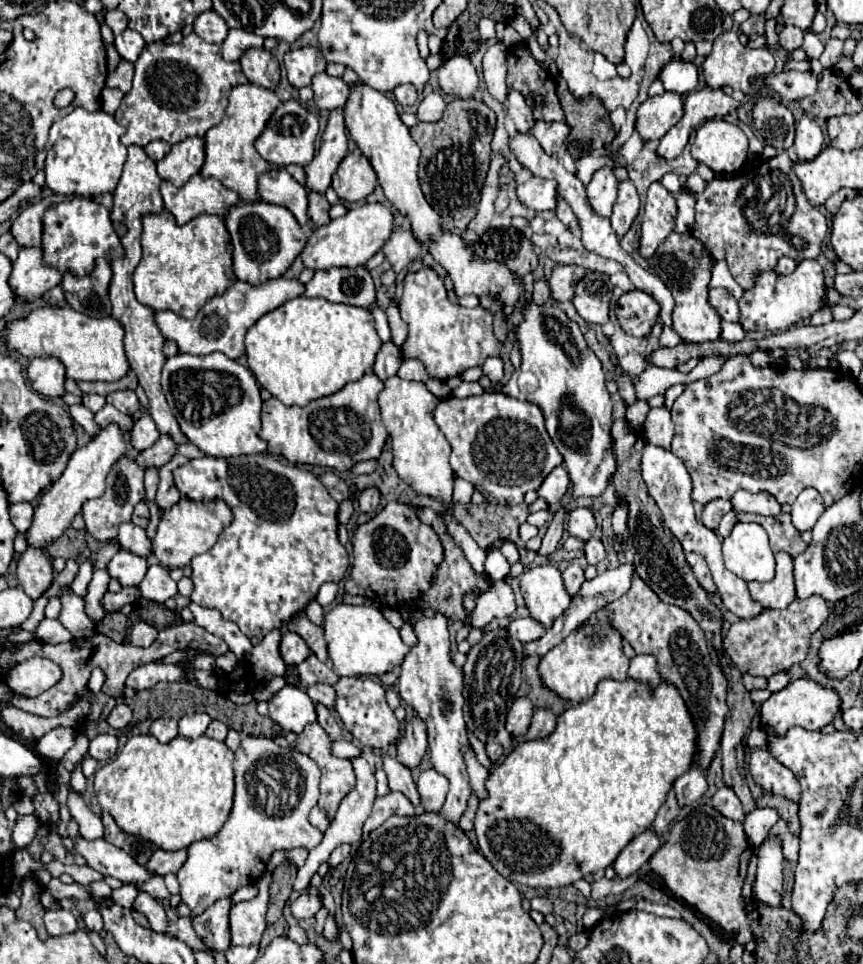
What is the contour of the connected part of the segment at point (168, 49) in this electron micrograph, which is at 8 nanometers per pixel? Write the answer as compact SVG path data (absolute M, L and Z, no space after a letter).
M190 33L184 37L182 43L168 45L168 43L150 43L144 47L142 55L134 63L136 73L132 81L130 93L122 99L120 109L114 113L116 121L126 129L126 135L122 137L122 143L128 145L140 145L146 147L154 139L162 139L166 143L178 143L186 137L204 135L210 127L218 125L224 117L224 111L228 107L228 95L236 85L248 83L248 77L242 73L240 63L228 63L222 59L220 45L212 45L204 39L200 39L196 33Z

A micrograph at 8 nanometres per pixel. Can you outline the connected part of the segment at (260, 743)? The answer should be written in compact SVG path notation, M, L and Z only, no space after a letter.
M244 735L236 751L234 775L234 807L220 835L188 847L188 855L218 855L218 875L214 869L204 869L194 863L186 863L178 871L190 873L190 887L198 887L198 913L206 911L214 901L230 897L240 887L254 883L266 869L258 855L264 853L270 859L274 847L314 849L322 841L322 833L308 823L308 813L318 803L320 781L320 769L308 755L298 749L280 747L268 737Z

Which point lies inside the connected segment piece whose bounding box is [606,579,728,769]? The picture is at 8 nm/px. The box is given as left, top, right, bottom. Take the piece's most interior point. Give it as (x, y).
(652, 627)

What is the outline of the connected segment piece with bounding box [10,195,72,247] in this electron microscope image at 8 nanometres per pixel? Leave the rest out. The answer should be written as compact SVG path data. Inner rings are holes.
M50 195L46 199L42 199L40 203L36 205L30 205L26 207L12 223L10 227L10 235L16 239L16 243L20 247L40 247L40 241L42 241L42 217L44 217L44 211L54 205L54 203L60 203L60 201L68 201L72 197L66 197L66 195Z

